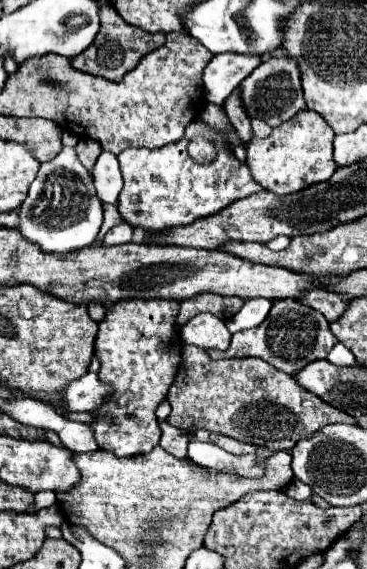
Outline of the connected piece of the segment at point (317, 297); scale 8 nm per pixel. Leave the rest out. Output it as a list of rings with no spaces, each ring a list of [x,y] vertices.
[[[308,289],[308,293],[304,293],[304,297],[300,297],[300,301],[316,311],[320,311],[328,321],[336,321],[348,307],[348,299],[332,293],[328,289]]]

